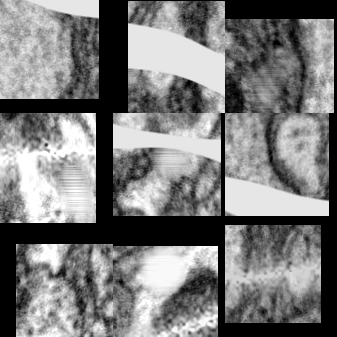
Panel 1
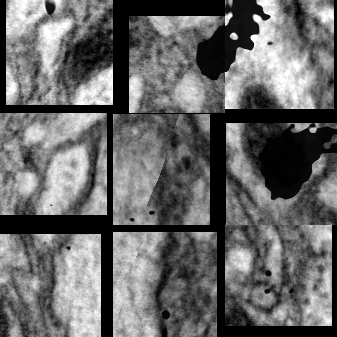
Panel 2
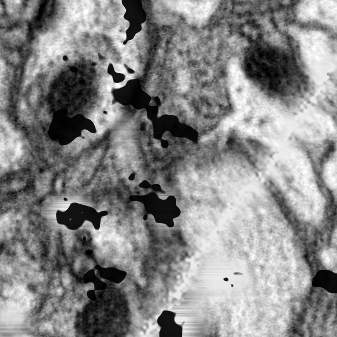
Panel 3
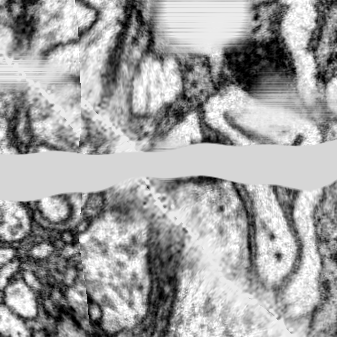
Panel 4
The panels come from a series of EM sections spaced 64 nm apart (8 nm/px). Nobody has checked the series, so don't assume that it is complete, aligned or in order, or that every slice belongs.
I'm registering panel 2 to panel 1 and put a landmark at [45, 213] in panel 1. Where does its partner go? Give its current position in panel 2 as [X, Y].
[101, 96]

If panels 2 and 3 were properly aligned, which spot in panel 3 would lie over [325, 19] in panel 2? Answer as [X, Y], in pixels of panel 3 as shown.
[16, 0]

